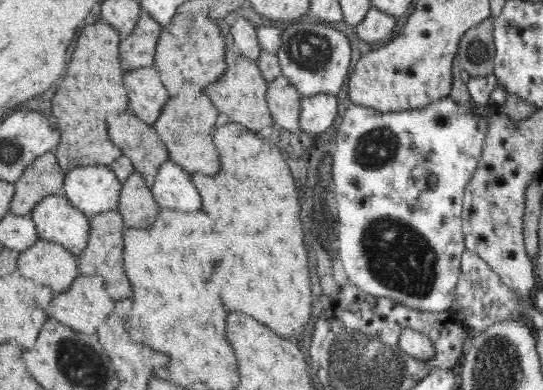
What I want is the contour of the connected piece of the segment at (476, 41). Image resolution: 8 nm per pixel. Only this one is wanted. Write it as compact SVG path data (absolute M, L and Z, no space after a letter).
M493 18L486 19L479 26L469 28L459 42L459 64L470 77L486 76L493 72L493 21Z

